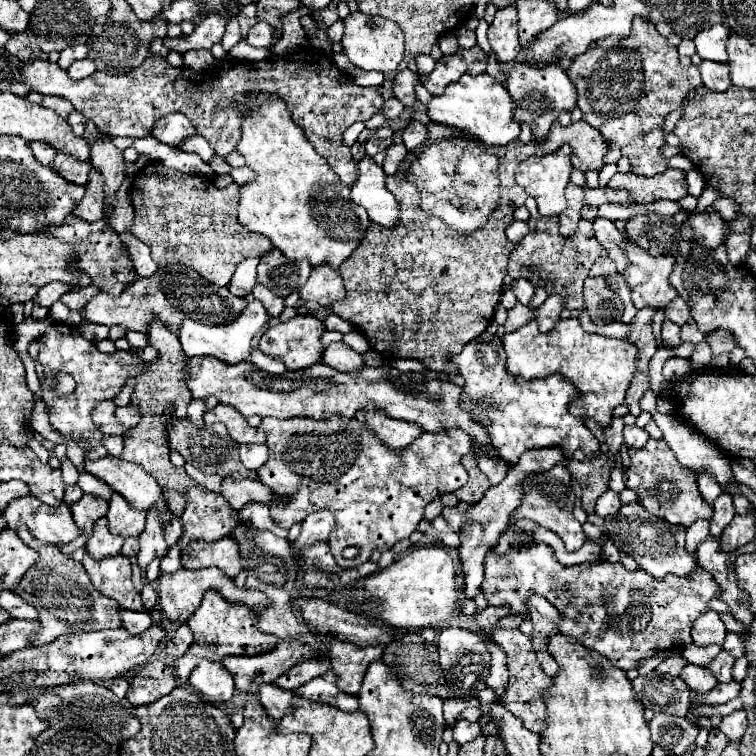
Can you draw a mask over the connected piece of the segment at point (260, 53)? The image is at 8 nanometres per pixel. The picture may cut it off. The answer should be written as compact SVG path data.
M241 40L239 44L235 44L229 54L237 60L243 60L243 62L257 62L259 60L265 60L271 56L271 52L266 48L255 48L247 44L245 40Z

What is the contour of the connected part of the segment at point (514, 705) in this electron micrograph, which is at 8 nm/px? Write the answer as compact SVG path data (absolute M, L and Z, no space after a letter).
M493 630L493 640L495 644L507 654L507 670L509 670L509 682L503 694L503 706L513 714L513 716L523 721L523 725L531 732L541 735L547 728L545 722L546 706L543 702L541 692L551 686L551 678L543 672L535 650L531 646L531 638L525 636L521 630Z

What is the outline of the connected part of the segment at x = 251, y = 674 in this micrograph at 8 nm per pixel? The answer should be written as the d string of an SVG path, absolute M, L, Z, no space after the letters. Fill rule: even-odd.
M297 640L291 644L277 644L273 652L265 652L259 656L227 656L221 664L233 674L235 688L241 692L257 692L261 682L275 682L287 668L295 664L317 658L317 652L311 652L307 644L299 644Z

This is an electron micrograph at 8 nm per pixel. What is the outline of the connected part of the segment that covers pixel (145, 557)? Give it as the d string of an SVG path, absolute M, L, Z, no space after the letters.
M157 508L147 510L147 526L139 536L139 542L141 550L137 554L137 564L141 570L145 570L153 558L163 558L167 554L169 548L165 544L165 530Z

